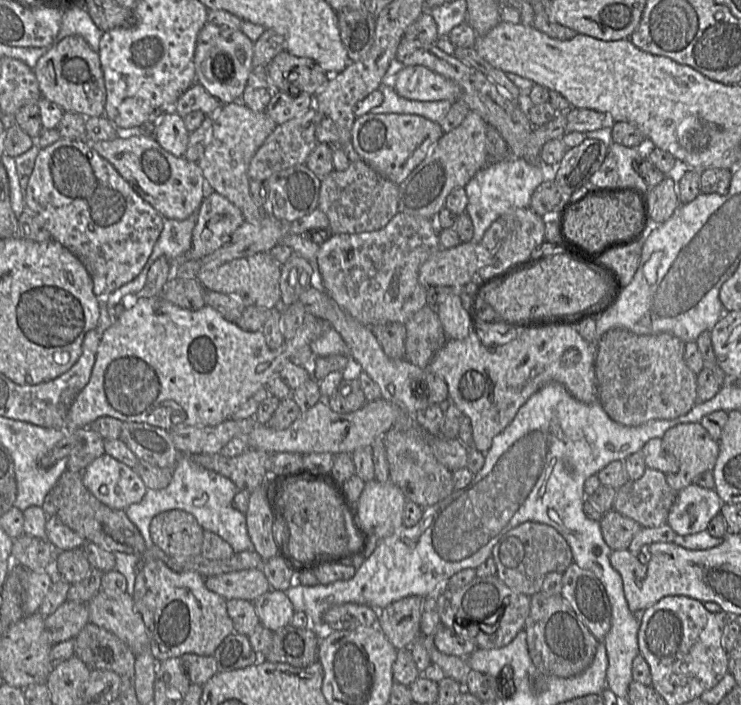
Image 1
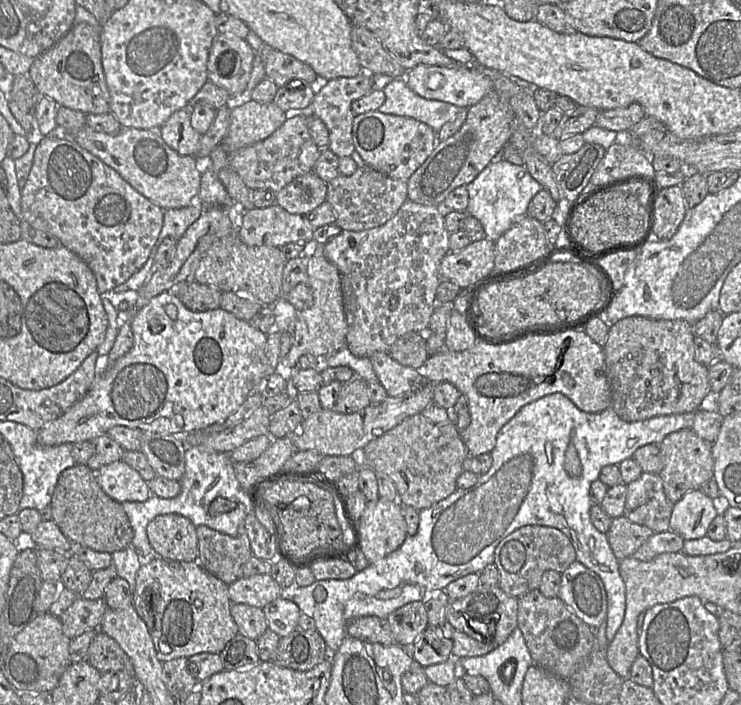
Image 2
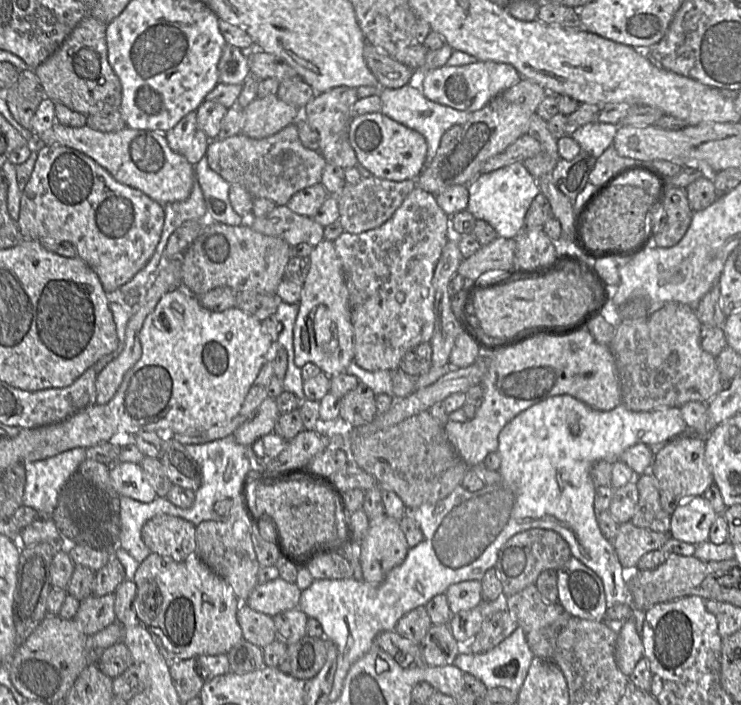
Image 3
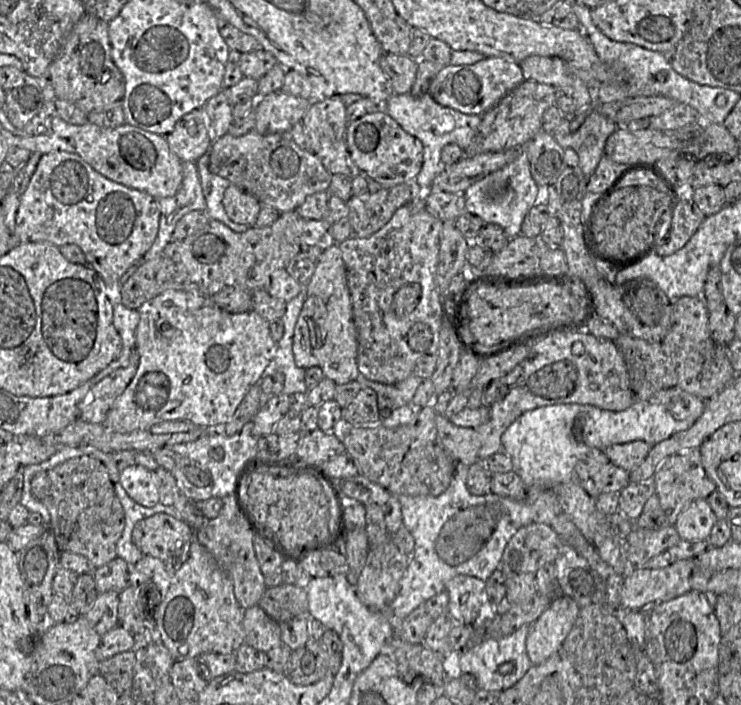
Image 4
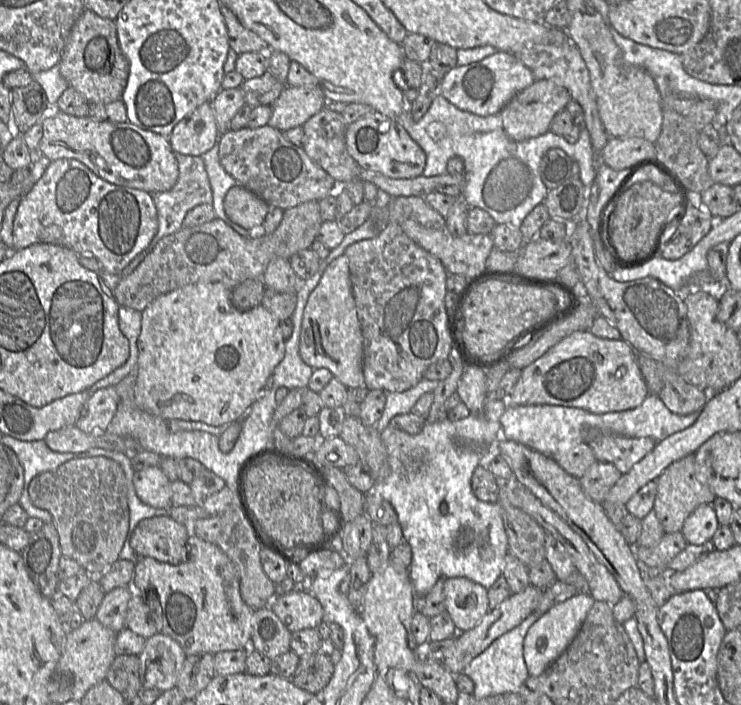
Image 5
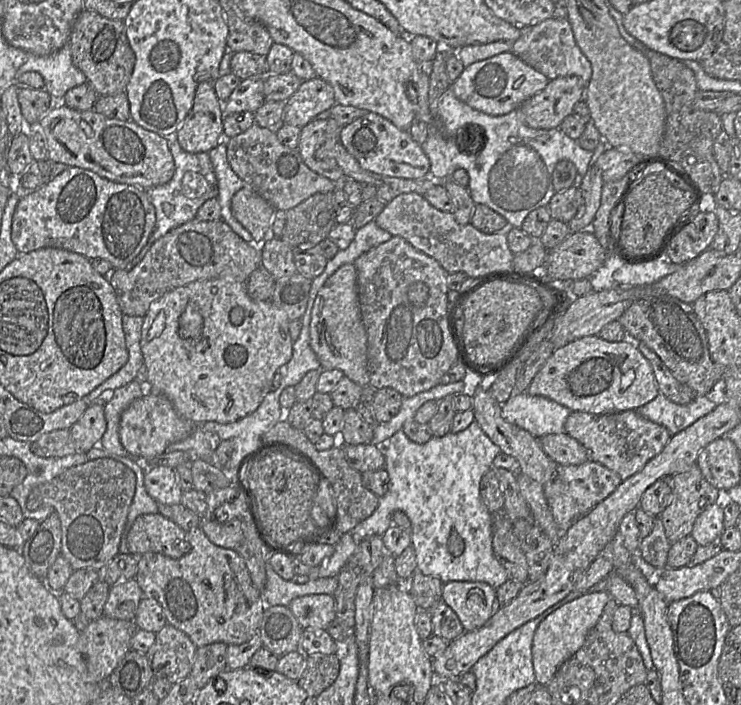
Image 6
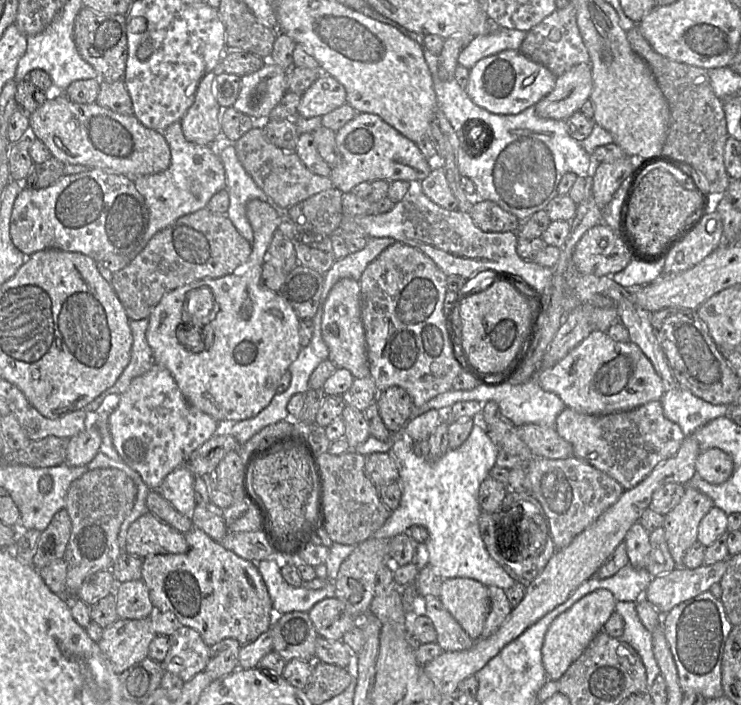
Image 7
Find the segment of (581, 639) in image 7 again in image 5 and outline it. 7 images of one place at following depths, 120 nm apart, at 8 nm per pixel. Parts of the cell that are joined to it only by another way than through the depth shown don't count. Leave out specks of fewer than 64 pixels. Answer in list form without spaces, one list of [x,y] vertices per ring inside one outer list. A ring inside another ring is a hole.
[[[577,593],[545,612],[528,630],[524,641],[524,659],[529,676],[541,675],[570,645],[595,600],[589,593]]]

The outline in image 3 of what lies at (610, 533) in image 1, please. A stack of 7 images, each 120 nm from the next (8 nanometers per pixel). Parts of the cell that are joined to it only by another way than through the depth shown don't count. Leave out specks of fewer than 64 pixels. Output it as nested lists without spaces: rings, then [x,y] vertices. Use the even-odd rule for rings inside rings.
[[[629,521],[620,524],[612,543],[621,565],[634,571],[645,554],[662,547],[670,537],[669,533],[637,527]]]

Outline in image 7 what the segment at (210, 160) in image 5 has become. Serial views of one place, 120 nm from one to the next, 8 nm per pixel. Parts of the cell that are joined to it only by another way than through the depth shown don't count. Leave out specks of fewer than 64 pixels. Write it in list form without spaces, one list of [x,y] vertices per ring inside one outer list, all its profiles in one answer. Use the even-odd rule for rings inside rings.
[[[234,143],[223,144],[218,149],[218,155],[226,172],[226,189],[230,199],[227,216],[242,236],[252,243],[254,233],[246,215],[246,205],[252,199],[265,202],[272,200],[244,169],[238,159]]]

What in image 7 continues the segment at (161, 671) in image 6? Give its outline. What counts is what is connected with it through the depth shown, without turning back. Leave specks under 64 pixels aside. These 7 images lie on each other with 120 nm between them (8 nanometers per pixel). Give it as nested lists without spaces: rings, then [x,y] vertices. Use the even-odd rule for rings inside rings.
[[[181,626],[169,636],[169,651],[161,662],[165,672],[179,676],[184,682],[204,671],[210,647],[193,628]]]

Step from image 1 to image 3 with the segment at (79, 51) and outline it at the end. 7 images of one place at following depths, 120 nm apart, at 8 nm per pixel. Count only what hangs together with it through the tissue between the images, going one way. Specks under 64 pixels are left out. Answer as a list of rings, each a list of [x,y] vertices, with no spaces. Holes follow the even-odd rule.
[[[88,13],[60,47],[33,69],[42,85],[46,98],[55,103],[62,103],[69,109],[85,116],[109,114],[120,110],[122,85],[108,61],[107,25]]]

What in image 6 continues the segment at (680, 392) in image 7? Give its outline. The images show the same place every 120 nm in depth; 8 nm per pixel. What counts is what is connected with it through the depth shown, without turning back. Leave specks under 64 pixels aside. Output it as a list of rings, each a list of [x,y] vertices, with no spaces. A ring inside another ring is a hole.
[[[659,394],[647,404],[634,409],[644,418],[664,426],[671,435],[684,430],[716,407],[705,396],[696,396],[687,404],[677,404]]]

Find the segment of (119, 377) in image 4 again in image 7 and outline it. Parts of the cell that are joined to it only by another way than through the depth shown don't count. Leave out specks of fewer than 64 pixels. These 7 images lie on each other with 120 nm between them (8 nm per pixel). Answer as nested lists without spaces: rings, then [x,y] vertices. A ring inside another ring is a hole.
[[[94,424],[68,440],[66,463],[69,466],[85,466],[98,454],[101,434]]]

